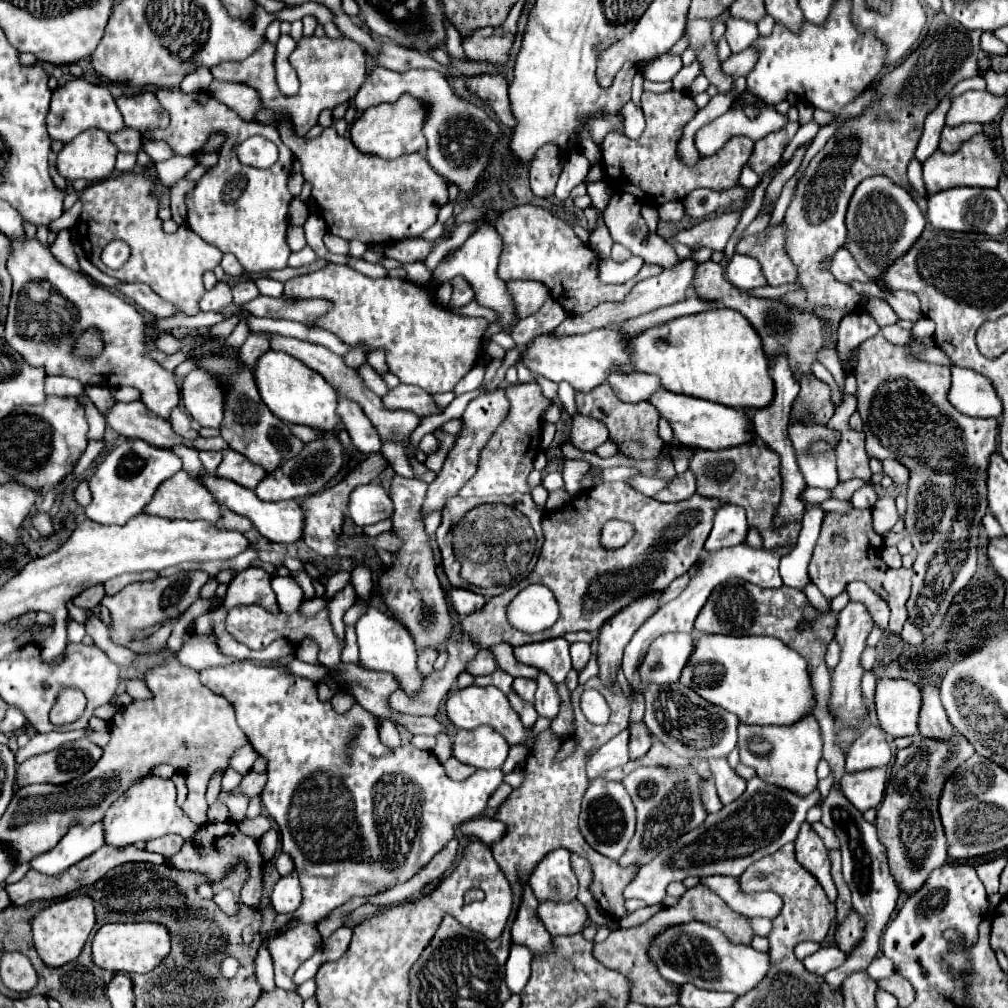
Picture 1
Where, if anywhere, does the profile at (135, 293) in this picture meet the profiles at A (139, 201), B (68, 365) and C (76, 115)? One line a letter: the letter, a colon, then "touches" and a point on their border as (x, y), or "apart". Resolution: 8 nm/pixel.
A: touches (154, 292)
B: touches (126, 298)
C: apart

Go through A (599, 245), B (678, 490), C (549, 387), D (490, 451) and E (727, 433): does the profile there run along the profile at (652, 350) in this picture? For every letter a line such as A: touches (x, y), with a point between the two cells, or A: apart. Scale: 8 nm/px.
A: apart
B: apart
C: apart
D: apart
E: touches (706, 399)

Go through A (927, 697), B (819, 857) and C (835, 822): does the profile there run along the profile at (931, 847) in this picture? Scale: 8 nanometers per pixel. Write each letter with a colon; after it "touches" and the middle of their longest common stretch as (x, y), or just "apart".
A: touches (936, 739)
B: apart
C: touches (887, 857)

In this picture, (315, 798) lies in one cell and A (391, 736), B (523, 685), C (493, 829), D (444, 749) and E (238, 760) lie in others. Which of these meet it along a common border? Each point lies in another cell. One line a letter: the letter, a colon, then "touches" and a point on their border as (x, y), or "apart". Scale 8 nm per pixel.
A: touches (380, 739)
B: apart
C: touches (470, 820)
D: touches (437, 758)
E: touches (253, 748)

